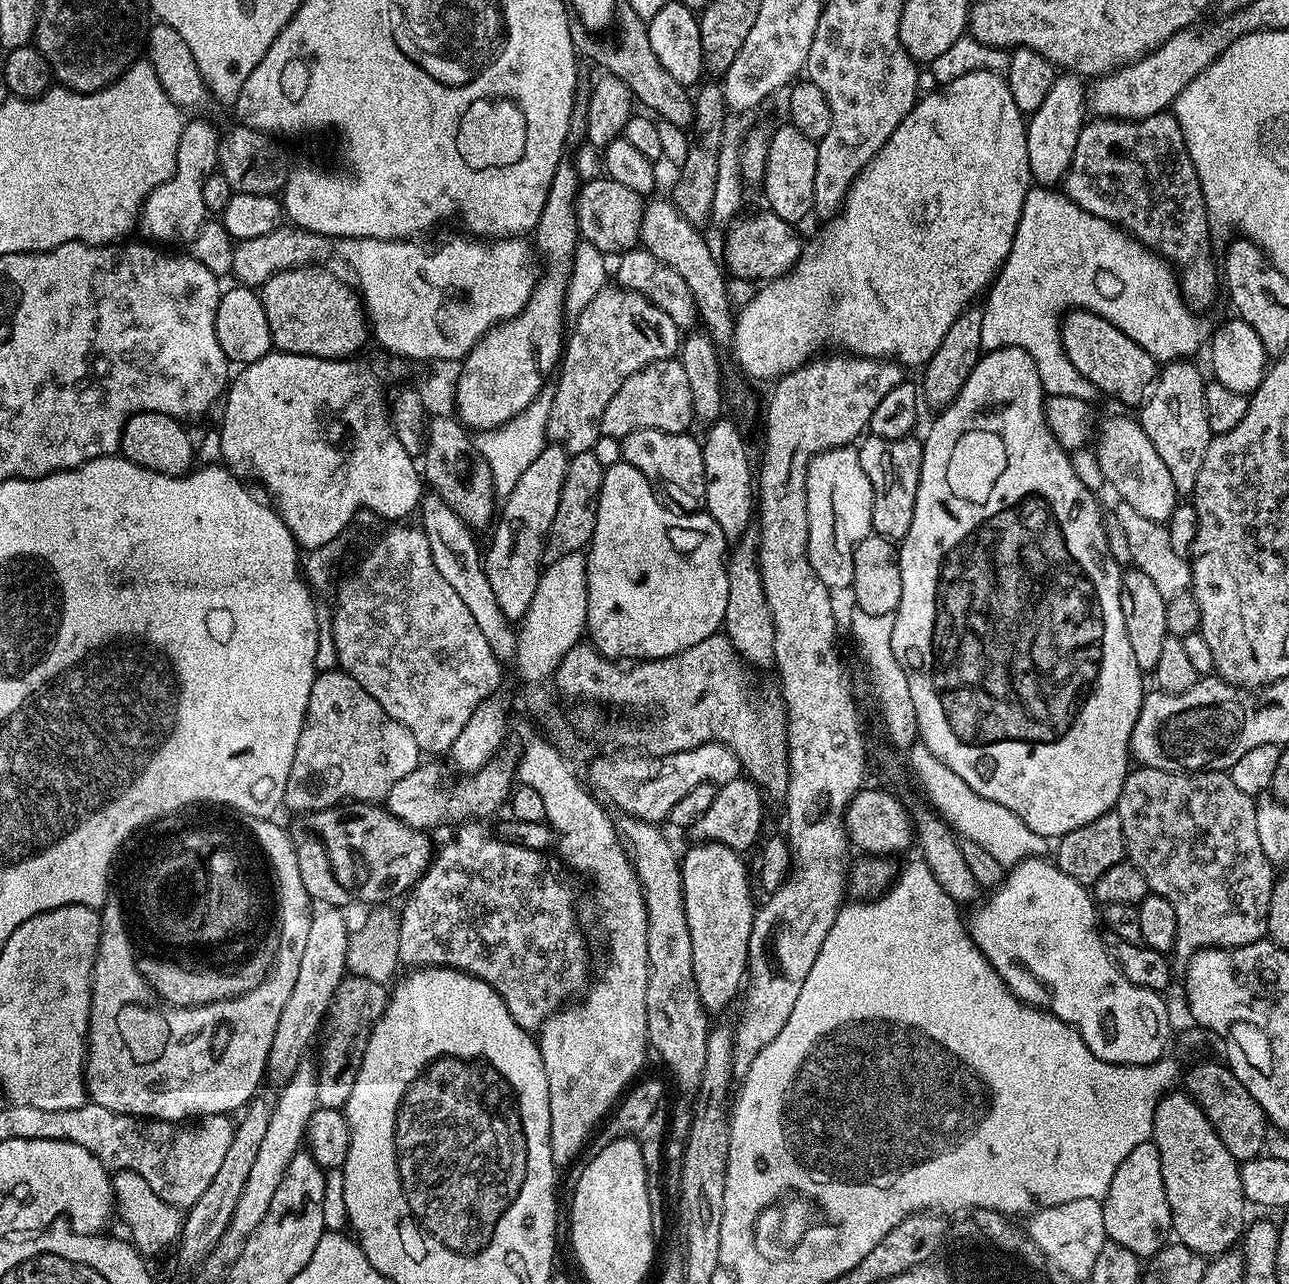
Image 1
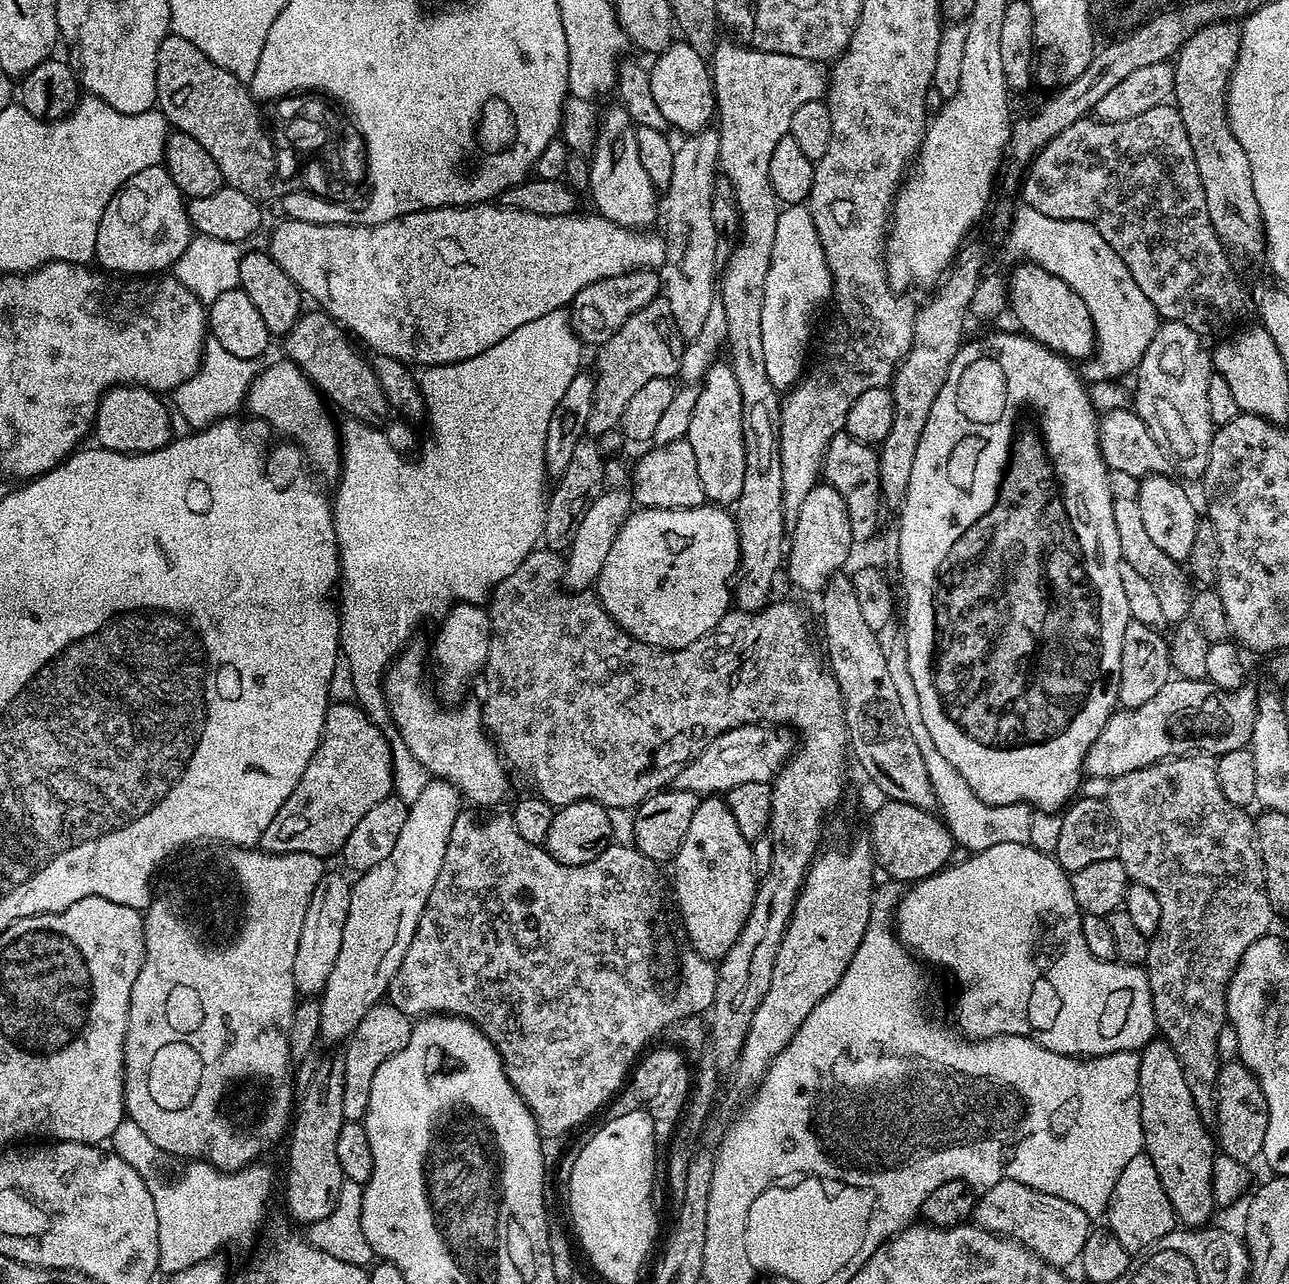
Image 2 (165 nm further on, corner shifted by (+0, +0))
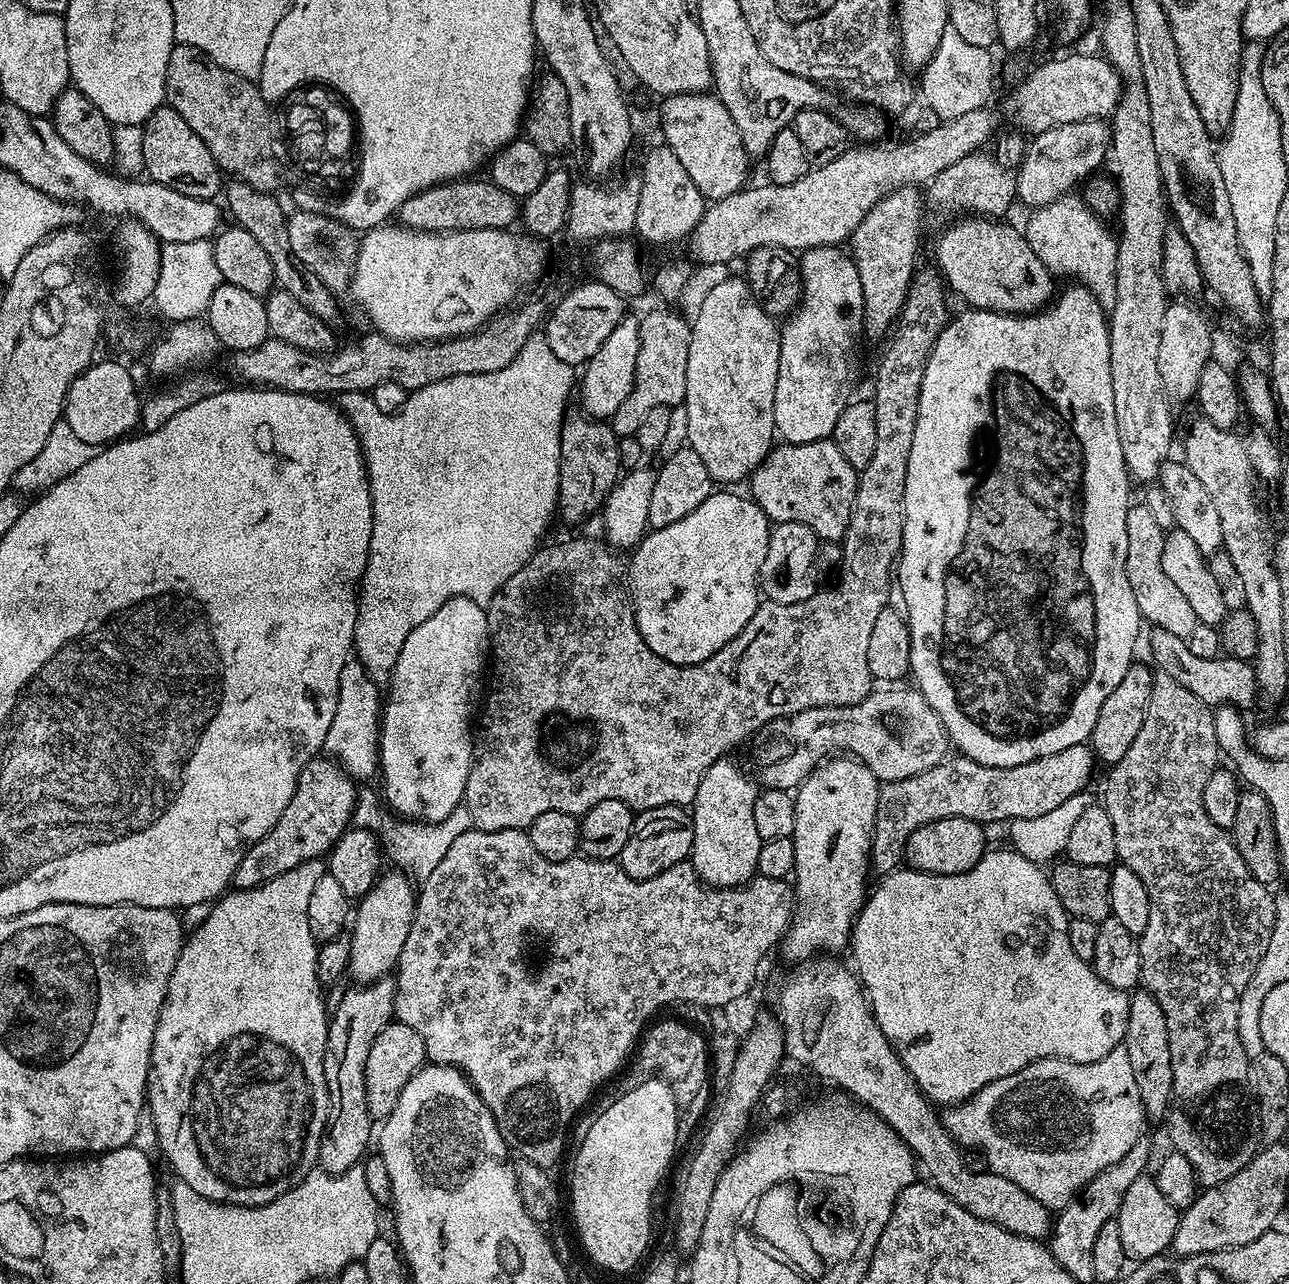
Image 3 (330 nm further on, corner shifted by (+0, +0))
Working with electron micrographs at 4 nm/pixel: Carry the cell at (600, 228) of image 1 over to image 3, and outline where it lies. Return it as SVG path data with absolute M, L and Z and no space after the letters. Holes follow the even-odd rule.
M461 178L449 180L447 184L435 184L432 188L422 190L406 202L402 202L398 220L403 227L422 230L423 232L465 232L479 228L506 228L521 219L522 204L502 186L495 184L491 178Z

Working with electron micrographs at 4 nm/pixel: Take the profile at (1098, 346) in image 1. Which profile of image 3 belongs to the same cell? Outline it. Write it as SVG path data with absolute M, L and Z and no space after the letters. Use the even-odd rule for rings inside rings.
M975 214L953 219L949 223L952 225L942 229L936 240L935 267L945 285L951 291L953 288L968 303L965 305L969 309L1035 314L1053 299L1057 281L1042 258L1038 258L1023 231L1017 225L1015 228L1004 223L1008 222Z

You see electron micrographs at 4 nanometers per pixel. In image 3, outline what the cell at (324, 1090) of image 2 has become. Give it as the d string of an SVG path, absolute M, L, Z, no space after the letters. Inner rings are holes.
M385 978L352 986L330 1012L328 1021L328 1037L326 1038L326 1054L324 1055L324 1073L330 1103L328 1106L328 1125L324 1127L324 1137L320 1143L319 1167L331 1176L340 1176L346 1170L357 1167L365 1159L369 1151L368 1143L374 1140L374 1121L368 1109L368 1087L366 1086L366 1058L370 1058L370 1046L374 1046L374 1038L382 1034L388 1024L393 1023L396 1010L395 979Z

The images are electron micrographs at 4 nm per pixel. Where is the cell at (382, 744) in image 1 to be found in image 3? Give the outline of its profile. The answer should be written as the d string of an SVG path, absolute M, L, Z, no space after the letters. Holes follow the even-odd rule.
M317 758L306 762L302 774L298 774L294 798L290 798L290 806L286 806L286 810L282 810L282 818L278 818L276 825L257 844L252 845L245 852L238 870L234 870L232 884L237 889L253 888L259 884L270 882L270 878L278 878L278 874L286 874L286 870L294 870L294 866L298 866L303 860L319 860L327 857L328 853L332 851L332 845L348 831L352 824L357 789L357 781L335 759Z

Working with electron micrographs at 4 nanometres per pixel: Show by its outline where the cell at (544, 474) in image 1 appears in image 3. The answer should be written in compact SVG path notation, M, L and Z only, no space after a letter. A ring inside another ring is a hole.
M625 314L610 330L606 342L598 346L598 350L591 356L588 363L583 365L584 377L579 377L578 394L580 390L580 404L583 415L593 419L607 421L630 398L630 390L634 390L636 371L638 370L638 346L640 345L640 322L639 315Z

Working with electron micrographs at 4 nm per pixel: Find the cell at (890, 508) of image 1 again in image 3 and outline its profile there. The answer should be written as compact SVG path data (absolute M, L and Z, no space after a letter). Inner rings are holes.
M831 438L818 442L806 442L805 444L780 442L773 447L763 462L757 466L756 471L752 473L750 496L773 525L802 522L810 526L821 541L840 542L843 541L846 530L850 526L850 514L856 497L857 479L857 468L850 466L850 462L846 462L842 450L838 450L838 446Z

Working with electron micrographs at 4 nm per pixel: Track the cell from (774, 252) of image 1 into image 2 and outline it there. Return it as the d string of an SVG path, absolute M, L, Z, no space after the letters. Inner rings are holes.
M804 204L781 207L778 230L774 234L774 250L770 254L770 270L762 298L762 355L766 358L766 374L778 390L791 389L804 375L808 343L812 340L812 319L832 295L832 275Z

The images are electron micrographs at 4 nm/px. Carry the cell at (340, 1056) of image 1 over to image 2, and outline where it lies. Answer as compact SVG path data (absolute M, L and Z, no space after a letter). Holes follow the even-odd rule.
M381 1002L370 1010L366 1010L366 1018L358 1022L342 1048L342 1055L346 1062L346 1090L344 1091L344 1118L348 1122L363 1121L364 1115L370 1106L370 1085L374 1082L374 1074L378 1074L378 1066L386 1062L402 1046L410 1042L413 1017L402 1014L392 1004Z

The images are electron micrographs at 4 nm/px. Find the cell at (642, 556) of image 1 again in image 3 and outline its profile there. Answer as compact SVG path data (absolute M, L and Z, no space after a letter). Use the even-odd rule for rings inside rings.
M736 490L713 491L706 502L702 502L698 510L686 514L686 518L670 522L670 526L651 529L631 553L626 591L632 602L638 630L646 646L650 646L654 654L666 658L666 662L706 662L706 658L718 654L722 646L730 643L748 625L762 602L758 581L762 562L766 562L772 528L768 516L756 501L744 496L739 496Z

